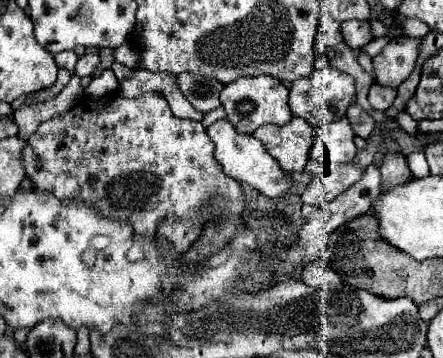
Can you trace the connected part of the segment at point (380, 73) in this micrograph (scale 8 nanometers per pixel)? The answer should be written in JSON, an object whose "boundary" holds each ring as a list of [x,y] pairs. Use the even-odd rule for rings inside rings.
{"boundary":[[[402,35],[396,37],[392,43],[388,43],[388,47],[384,47],[380,55],[372,57],[376,83],[398,89],[408,79],[408,75],[416,65],[416,59],[420,55],[418,51],[420,43],[422,39],[418,37]]]}

